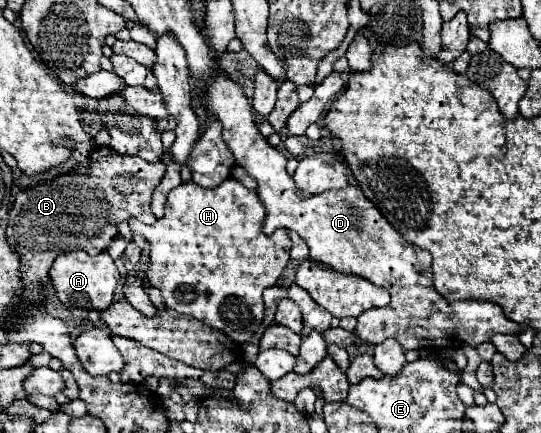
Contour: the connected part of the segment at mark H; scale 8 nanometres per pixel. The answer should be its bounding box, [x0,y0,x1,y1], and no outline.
[142,179,290,343]

